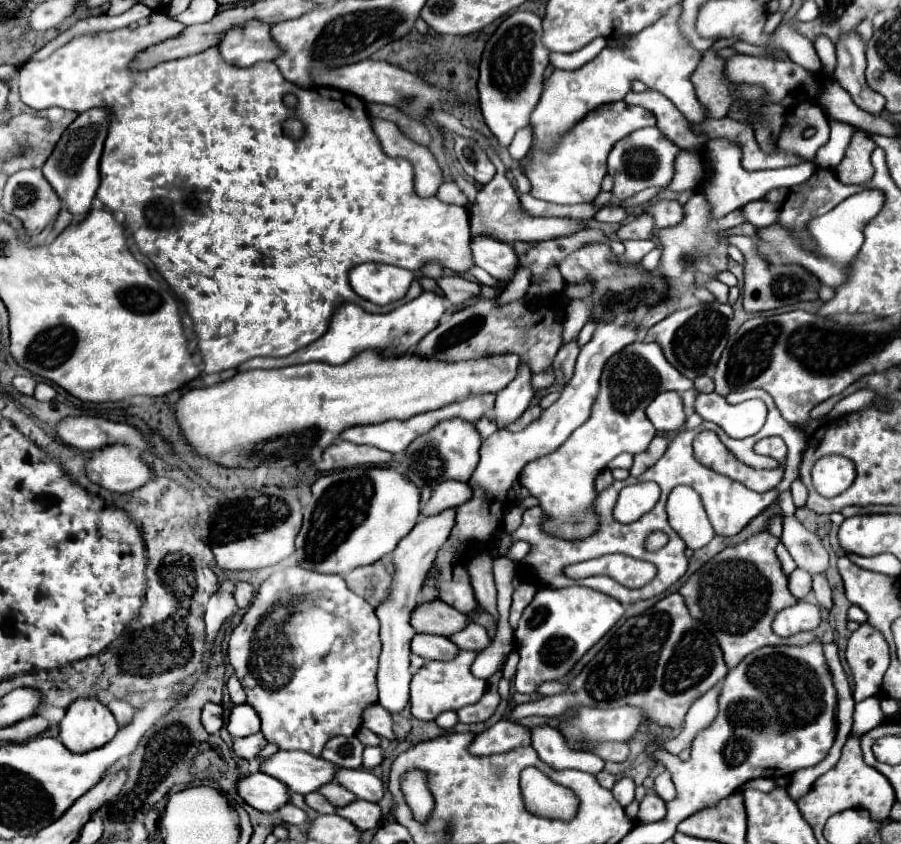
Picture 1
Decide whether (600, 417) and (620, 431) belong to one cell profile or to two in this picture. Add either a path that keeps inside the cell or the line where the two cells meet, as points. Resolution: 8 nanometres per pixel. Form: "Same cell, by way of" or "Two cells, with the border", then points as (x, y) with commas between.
Same cell, by way of (616, 415)

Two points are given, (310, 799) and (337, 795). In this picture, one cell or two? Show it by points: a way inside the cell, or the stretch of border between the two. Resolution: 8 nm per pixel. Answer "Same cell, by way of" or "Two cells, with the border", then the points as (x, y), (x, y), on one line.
Two cells, with the border (317, 791), (319, 792), (319, 794), (322, 794), (336, 809)

